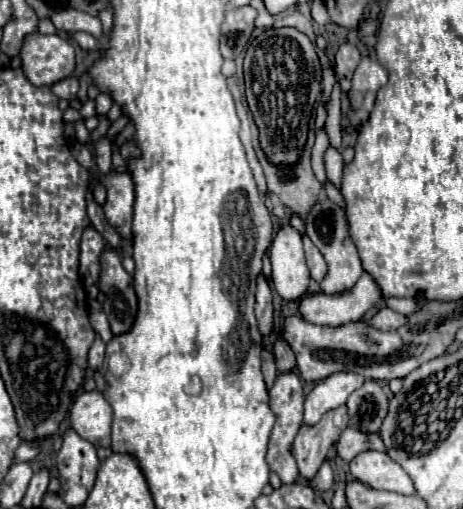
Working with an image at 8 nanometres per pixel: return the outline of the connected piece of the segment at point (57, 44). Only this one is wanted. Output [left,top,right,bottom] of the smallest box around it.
[21,32,75,86]

